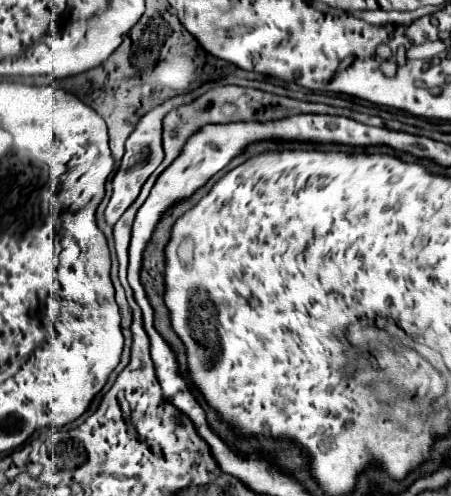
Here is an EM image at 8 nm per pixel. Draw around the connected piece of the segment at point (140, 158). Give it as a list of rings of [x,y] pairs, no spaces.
[[[174,97],[162,105],[158,105],[156,109],[152,109],[150,113],[146,113],[140,123],[136,125],[134,133],[128,137],[126,141],[126,153],[124,153],[124,159],[122,159],[122,165],[118,169],[118,173],[114,175],[114,193],[112,193],[112,199],[106,207],[106,223],[110,227],[116,225],[116,221],[122,217],[122,213],[136,201],[142,185],[146,183],[146,179],[154,173],[154,169],[162,163],[164,159],[164,149],[162,149],[162,119],[168,111],[176,109],[178,107],[178,99],[186,99],[186,97]]]

